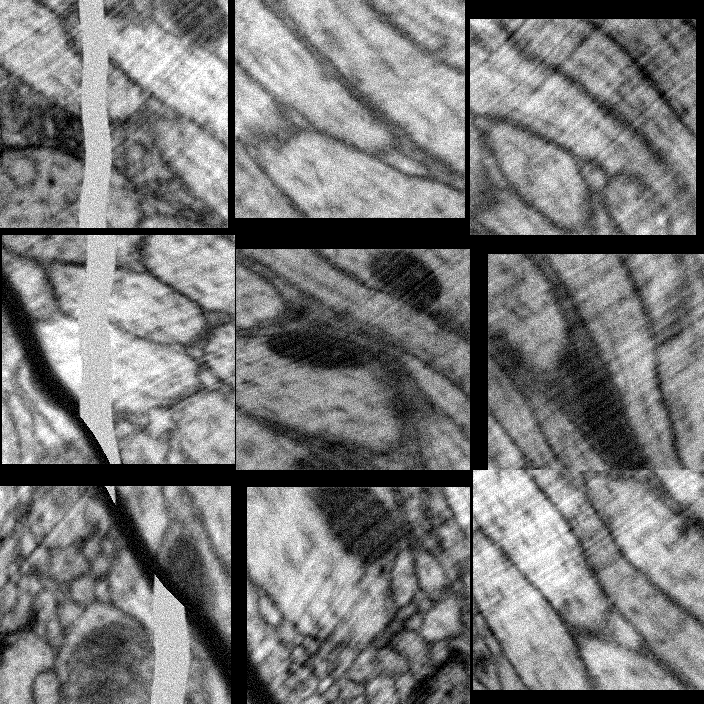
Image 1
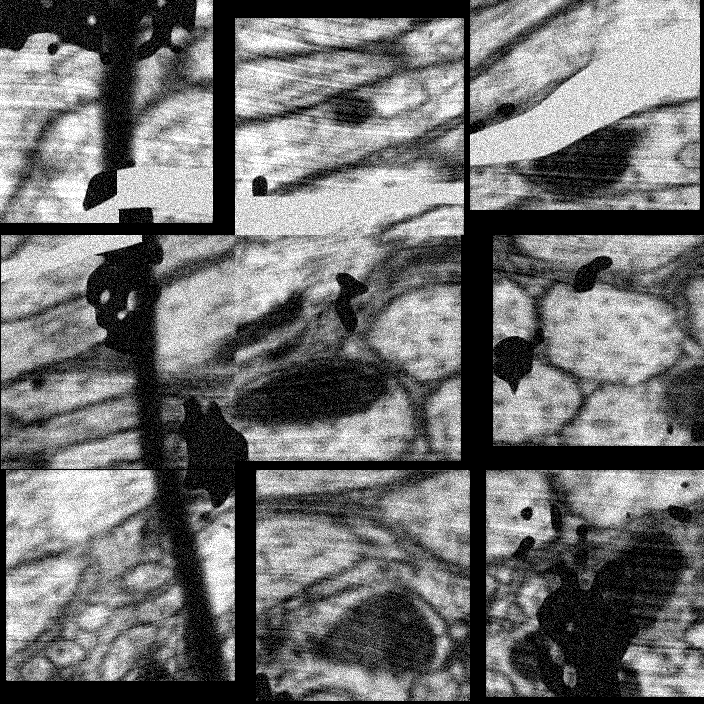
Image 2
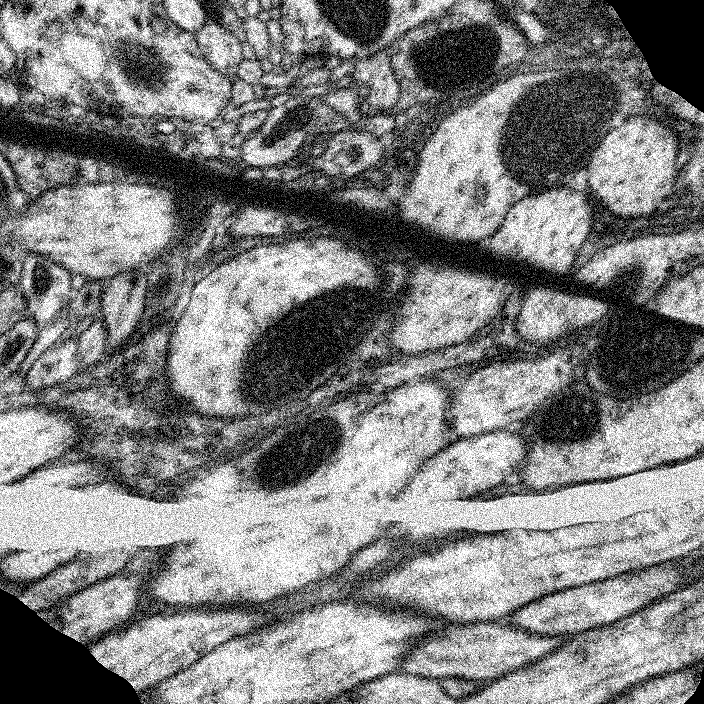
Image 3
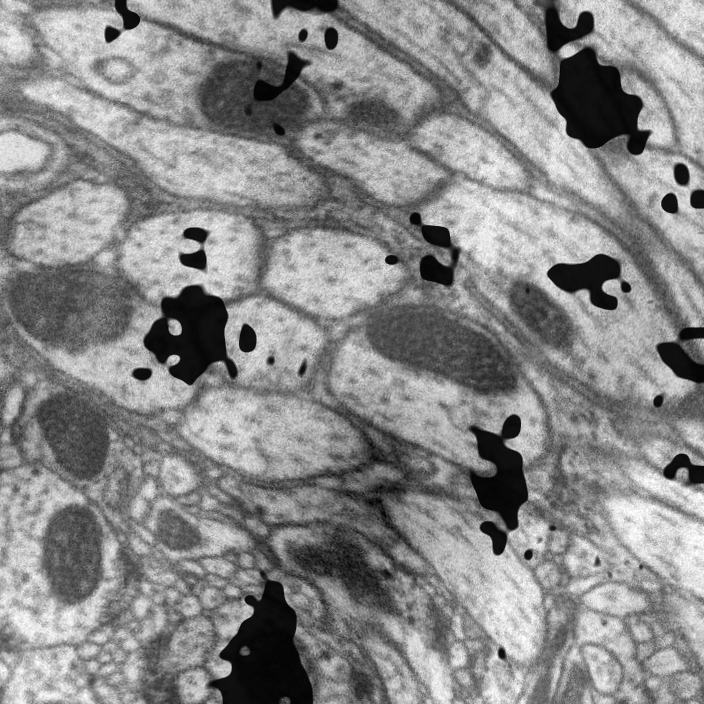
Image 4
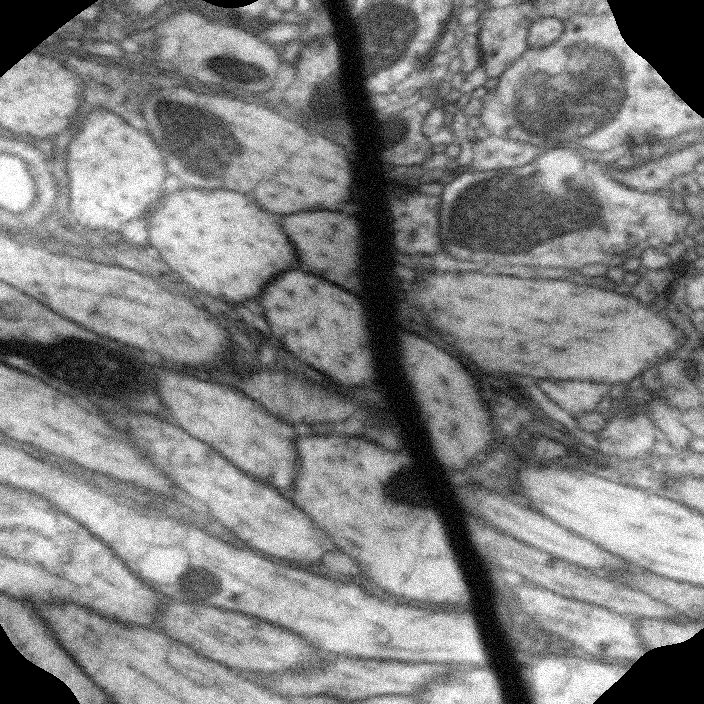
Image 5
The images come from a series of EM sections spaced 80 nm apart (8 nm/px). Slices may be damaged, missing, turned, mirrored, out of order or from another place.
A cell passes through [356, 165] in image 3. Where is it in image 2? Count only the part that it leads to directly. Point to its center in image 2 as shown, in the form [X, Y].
[534, 596]

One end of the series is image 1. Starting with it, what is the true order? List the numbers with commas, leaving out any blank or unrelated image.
1, 5, 2, 4, 3

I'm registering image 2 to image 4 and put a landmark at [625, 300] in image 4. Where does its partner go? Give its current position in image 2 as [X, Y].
[165, 313]

